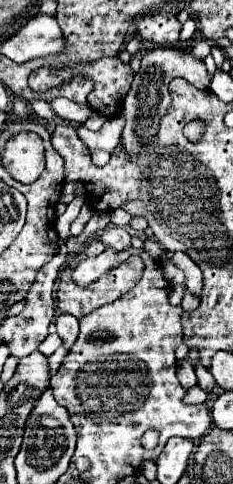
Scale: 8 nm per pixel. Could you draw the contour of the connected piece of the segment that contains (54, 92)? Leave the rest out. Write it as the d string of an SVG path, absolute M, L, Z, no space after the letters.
M76 77L76 79L64 83L64 85L56 87L56 89L50 89L46 93L36 93L36 99L44 99L44 101L50 103L56 97L66 97L66 99L72 99L72 101L76 101L80 105L86 105L86 97L88 97L90 91L92 91L92 83L86 81L86 79Z

